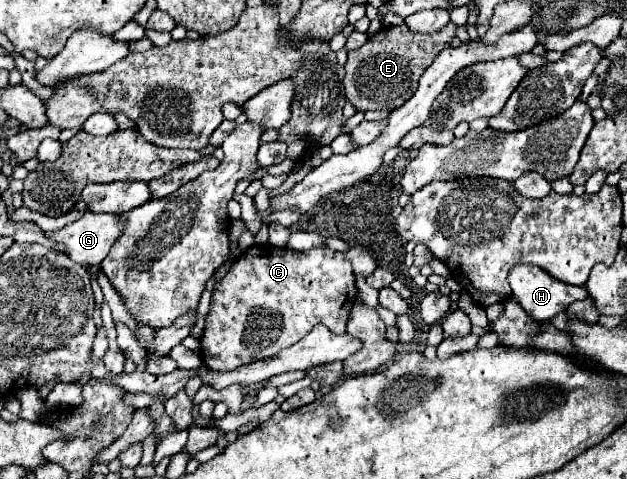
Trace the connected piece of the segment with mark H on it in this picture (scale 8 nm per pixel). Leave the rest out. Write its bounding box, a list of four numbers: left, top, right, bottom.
[509,264,587,322]

